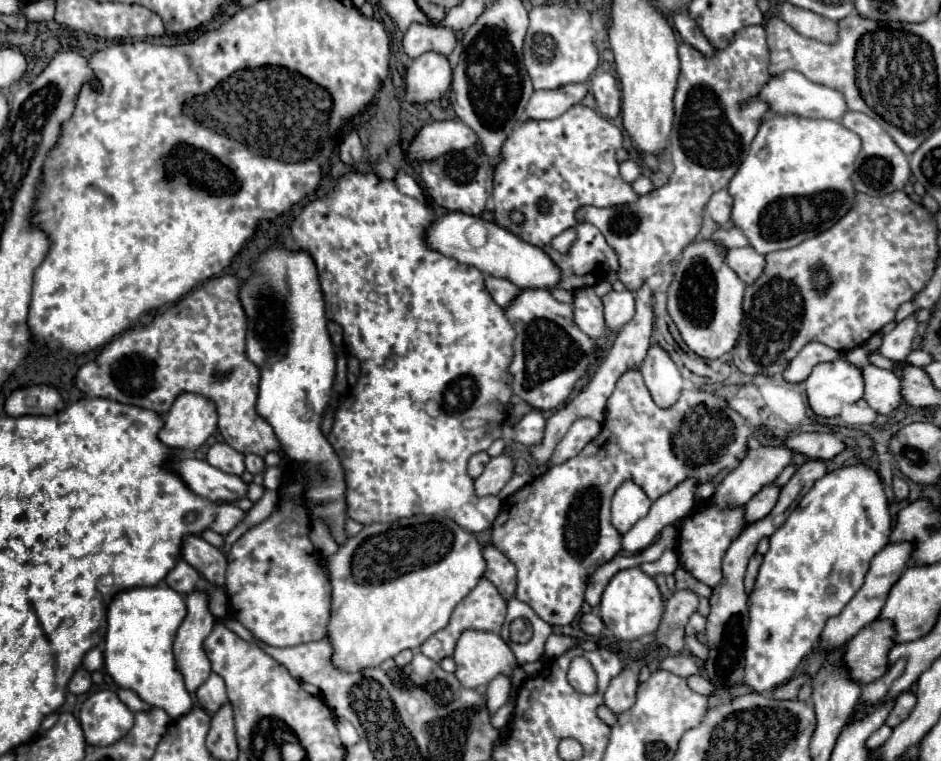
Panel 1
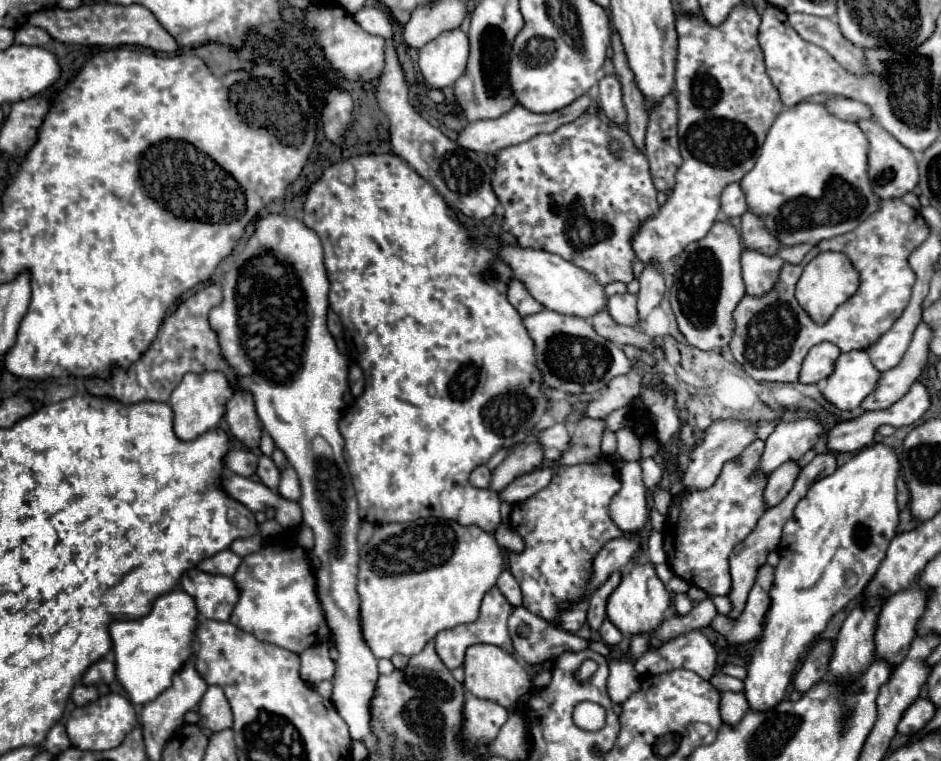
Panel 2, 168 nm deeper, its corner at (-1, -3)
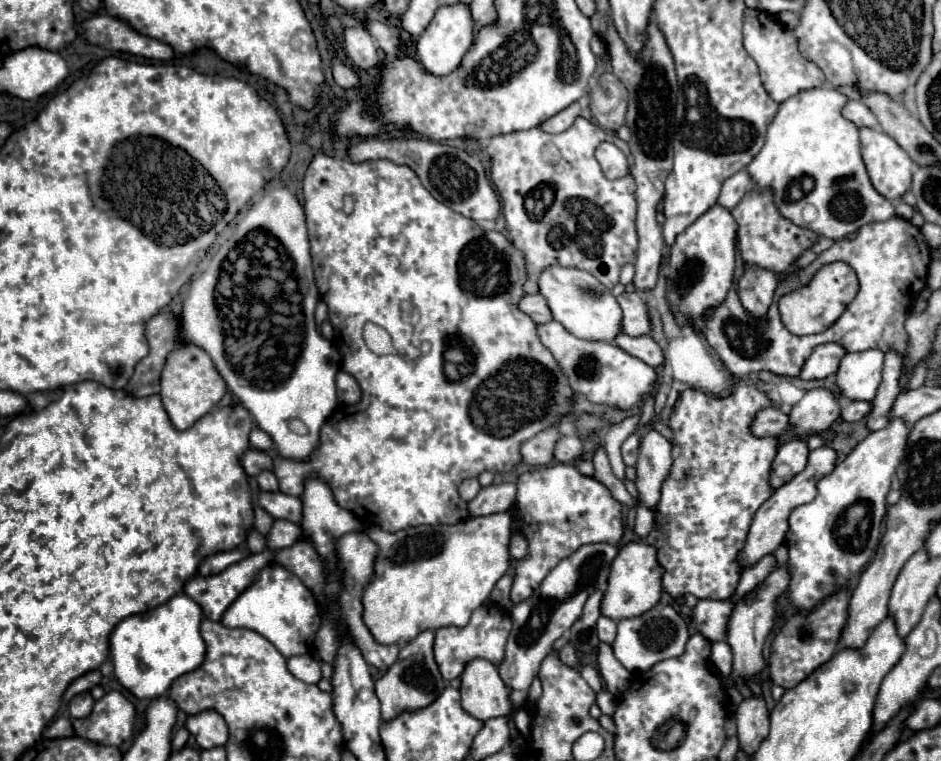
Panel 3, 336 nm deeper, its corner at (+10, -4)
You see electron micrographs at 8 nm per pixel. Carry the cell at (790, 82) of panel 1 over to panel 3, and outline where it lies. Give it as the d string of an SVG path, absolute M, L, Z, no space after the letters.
M848 100L846 106L842 108L842 116L850 122L854 122L858 128L860 126L868 126L868 128L880 128L876 116L870 112L870 108L866 108L866 104L862 104L862 100Z

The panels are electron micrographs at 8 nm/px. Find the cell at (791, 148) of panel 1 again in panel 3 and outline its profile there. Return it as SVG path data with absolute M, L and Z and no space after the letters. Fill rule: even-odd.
M822 86L822 88L812 88L806 92L800 92L798 96L792 96L790 100L782 102L774 120L768 126L768 134L766 134L766 144L764 148L758 152L758 156L746 166L756 192L766 192L772 190L774 192L774 204L778 208L778 212L790 220L792 224L800 226L800 228L808 228L818 236L824 238L832 238L832 240L840 240L846 234L856 232L860 226L870 224L870 222L882 222L888 220L890 216L894 216L894 202L886 200L884 196L880 196L868 178L868 172L864 168L862 156L860 156L860 140L858 140L858 126L844 120L840 110L846 104L846 96L840 94L834 88ZM804 178L814 178L814 188L812 190L804 190ZM812 206L812 220L804 224L804 208Z

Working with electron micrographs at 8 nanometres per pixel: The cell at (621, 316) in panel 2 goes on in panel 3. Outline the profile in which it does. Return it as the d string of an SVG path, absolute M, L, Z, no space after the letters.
M624 292L618 296L622 308L622 332L628 336L642 336L650 330L648 310L638 292Z

